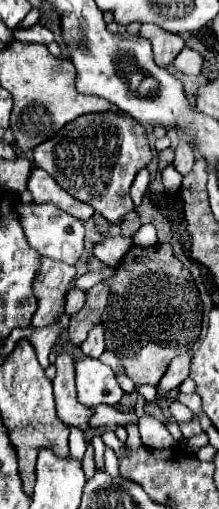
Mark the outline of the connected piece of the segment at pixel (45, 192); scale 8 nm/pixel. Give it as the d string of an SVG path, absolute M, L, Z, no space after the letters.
M33 168L29 182L27 182L27 190L33 198L33 202L51 202L57 208L69 212L71 216L79 218L81 222L89 220L93 216L93 208L85 206L83 202L77 202L73 196L65 194L65 190L61 190L61 186L57 186L57 182L53 182L53 178L49 178L49 174L45 174L45 170L41 168Z

